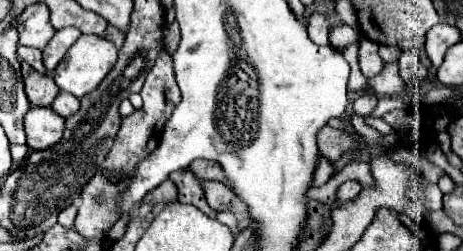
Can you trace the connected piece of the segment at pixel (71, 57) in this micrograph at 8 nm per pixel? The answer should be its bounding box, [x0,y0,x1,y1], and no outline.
[53,35,117,99]

